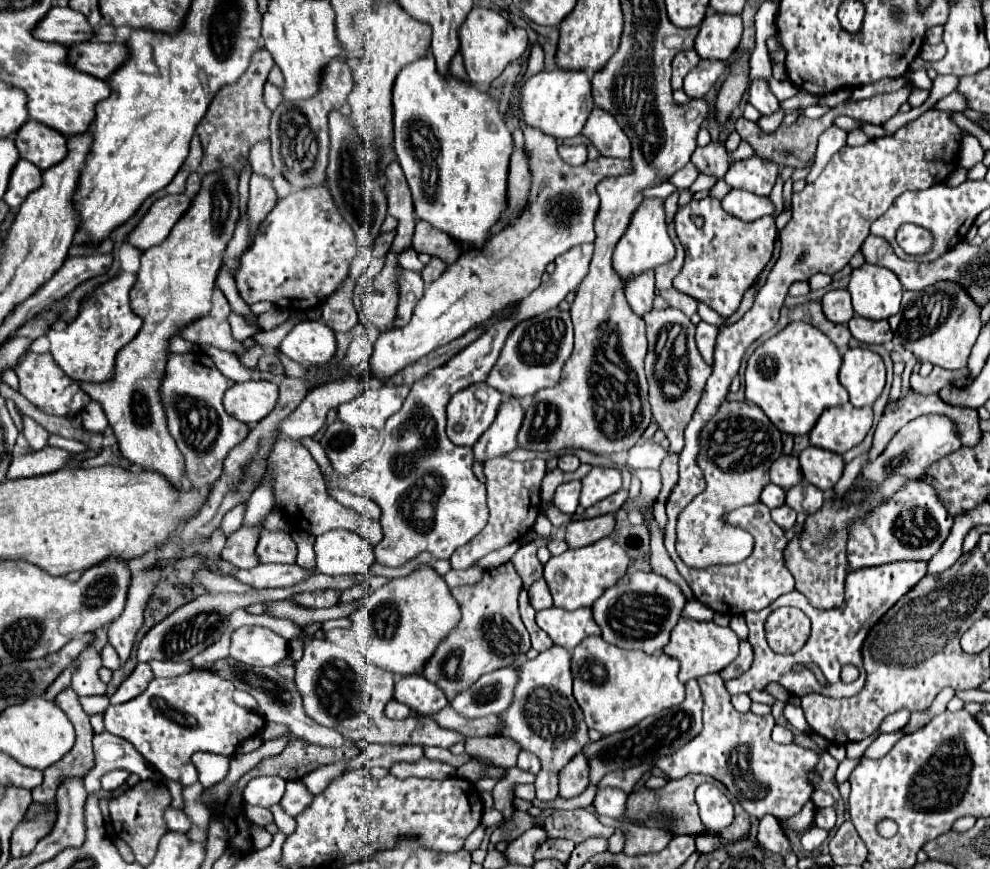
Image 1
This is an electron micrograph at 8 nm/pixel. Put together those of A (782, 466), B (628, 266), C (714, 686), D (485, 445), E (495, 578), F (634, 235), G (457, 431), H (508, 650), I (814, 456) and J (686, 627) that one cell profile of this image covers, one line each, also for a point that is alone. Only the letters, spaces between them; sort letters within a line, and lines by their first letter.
A
B F
C
D
E H
G
I
J

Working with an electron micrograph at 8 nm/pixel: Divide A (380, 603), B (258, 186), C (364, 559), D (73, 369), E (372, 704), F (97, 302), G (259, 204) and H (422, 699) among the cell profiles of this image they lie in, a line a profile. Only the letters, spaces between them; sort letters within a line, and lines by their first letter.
A
B G
C
D F
E
H

